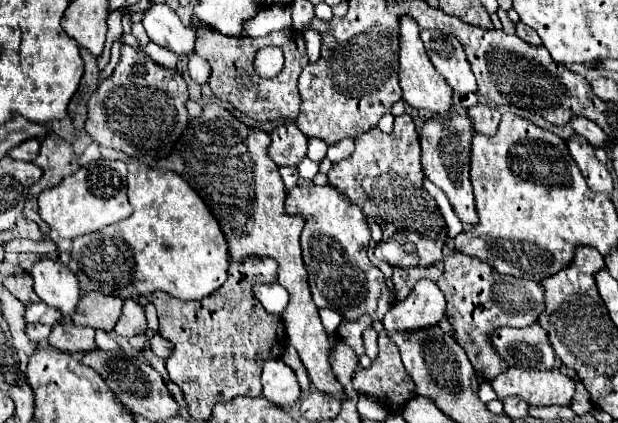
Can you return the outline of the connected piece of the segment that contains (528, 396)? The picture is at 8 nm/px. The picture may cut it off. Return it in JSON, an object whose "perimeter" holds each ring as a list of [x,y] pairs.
{"perimeter":[[[508,368],[496,380],[492,380],[492,388],[498,398],[506,398],[516,394],[534,406],[550,406],[550,404],[570,404],[574,396],[574,384],[560,370],[522,370]]]}

